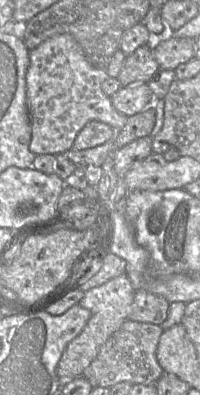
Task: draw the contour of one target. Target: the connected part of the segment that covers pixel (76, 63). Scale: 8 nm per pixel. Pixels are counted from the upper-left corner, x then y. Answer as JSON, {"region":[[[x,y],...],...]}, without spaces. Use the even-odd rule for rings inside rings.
{"region":[[[59,34],[45,40],[30,51],[29,60],[26,72],[26,99],[31,120],[32,136],[29,147],[32,153],[65,154],[73,147],[78,133],[93,120],[104,122],[115,131],[124,127],[127,117],[114,108],[111,98],[102,90],[103,81],[109,77],[106,70],[93,67],[71,35]]]}

